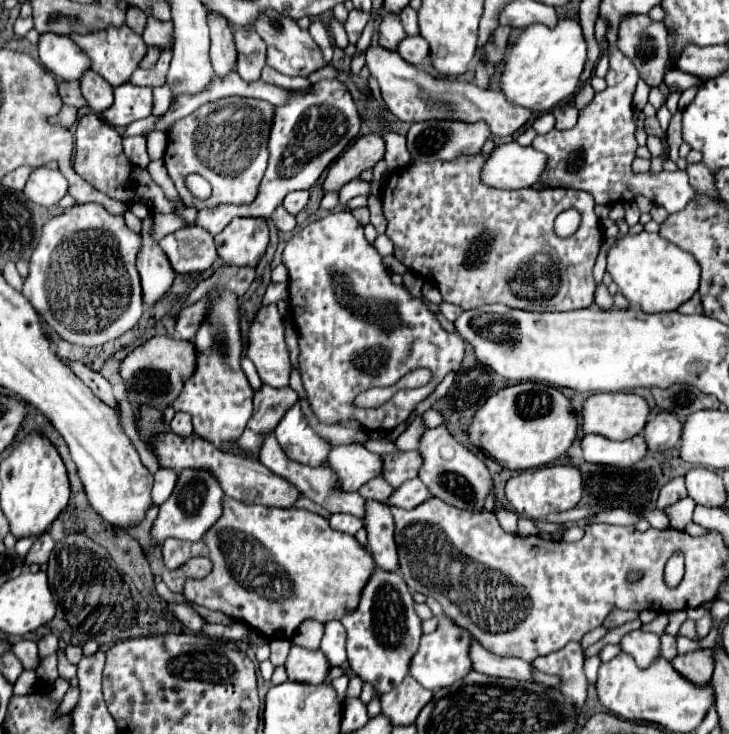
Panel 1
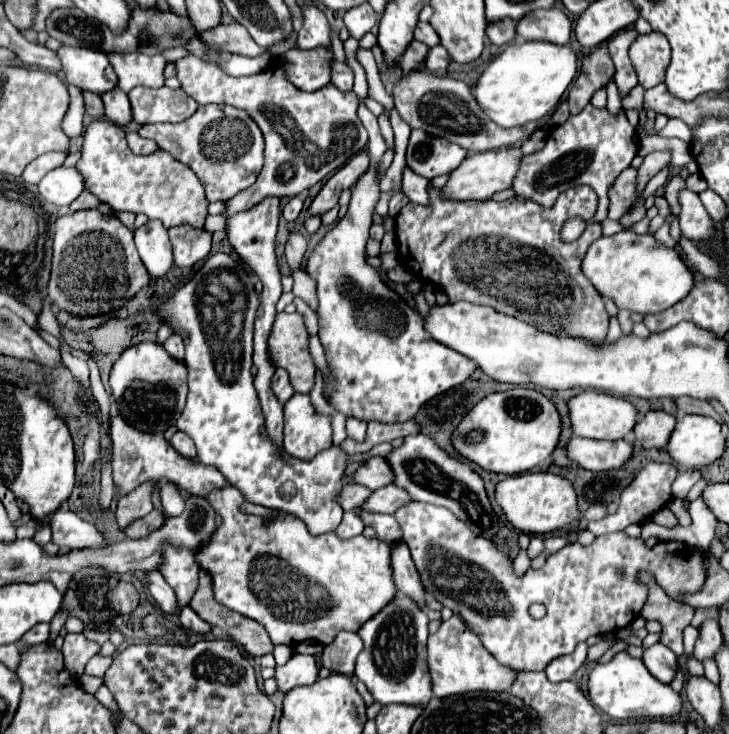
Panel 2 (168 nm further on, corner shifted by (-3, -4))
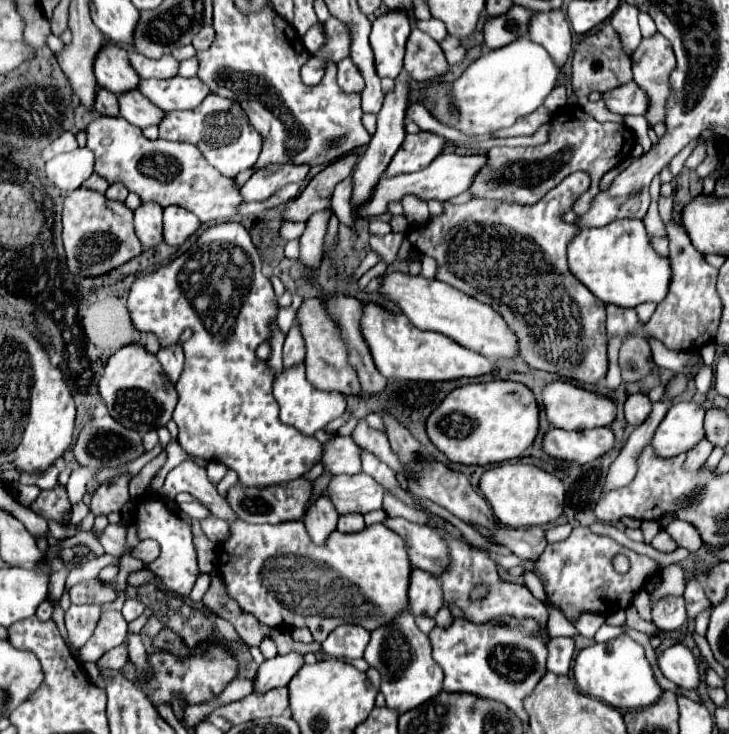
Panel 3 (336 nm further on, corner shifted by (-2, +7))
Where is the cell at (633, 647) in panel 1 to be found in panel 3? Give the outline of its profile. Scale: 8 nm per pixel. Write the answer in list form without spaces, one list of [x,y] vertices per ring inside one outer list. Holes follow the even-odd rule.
[[[678,643],[670,649],[666,649],[660,657],[658,657],[658,665],[662,669],[662,673],[680,689],[688,689],[688,691],[696,691],[700,687],[700,671],[698,671],[698,663],[696,657],[692,655],[692,651]]]

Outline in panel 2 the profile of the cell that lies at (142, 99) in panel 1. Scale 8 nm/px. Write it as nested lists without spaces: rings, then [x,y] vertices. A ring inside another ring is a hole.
[[[137,86],[129,94],[133,122],[135,124],[157,124],[157,122],[181,122],[197,110],[197,102],[189,98],[181,88],[171,90],[161,88],[143,88]]]

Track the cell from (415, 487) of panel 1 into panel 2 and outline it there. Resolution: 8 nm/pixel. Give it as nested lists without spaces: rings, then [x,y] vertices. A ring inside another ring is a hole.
[[[389,484],[385,488],[375,490],[369,500],[363,504],[365,510],[369,512],[381,512],[381,514],[395,514],[397,508],[411,504],[413,498],[409,496],[409,492],[405,492],[405,488],[397,488],[395,484]]]

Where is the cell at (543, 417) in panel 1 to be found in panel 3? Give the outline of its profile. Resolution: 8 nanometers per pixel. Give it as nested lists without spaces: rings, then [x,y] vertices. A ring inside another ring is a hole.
[[[514,381],[468,383],[456,387],[424,421],[434,447],[452,463],[492,465],[520,457],[536,439],[538,405],[528,387]]]

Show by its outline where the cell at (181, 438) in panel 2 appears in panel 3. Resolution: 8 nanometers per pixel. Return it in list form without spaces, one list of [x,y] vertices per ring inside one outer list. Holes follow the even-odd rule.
[[[182,463],[176,469],[172,469],[164,481],[164,487],[160,489],[160,497],[164,501],[174,501],[174,497],[178,493],[190,493],[198,503],[202,503],[214,517],[232,523],[236,521],[236,513],[232,513],[230,505],[220,497],[220,493],[216,491],[216,485],[208,481],[206,473],[202,467],[198,467],[196,463]]]

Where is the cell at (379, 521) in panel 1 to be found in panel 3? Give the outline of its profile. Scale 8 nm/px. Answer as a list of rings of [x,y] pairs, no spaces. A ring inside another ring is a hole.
[[[414,569],[412,571],[412,579],[410,579],[408,599],[410,599],[410,611],[414,615],[436,617],[436,613],[444,605],[442,585],[430,573],[424,573],[420,569]]]

